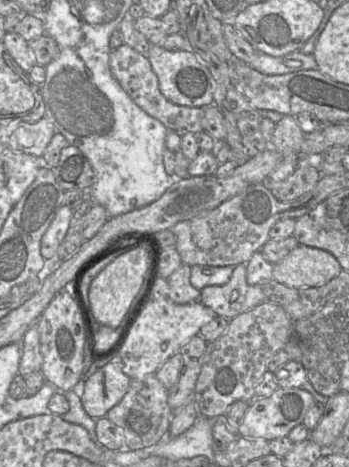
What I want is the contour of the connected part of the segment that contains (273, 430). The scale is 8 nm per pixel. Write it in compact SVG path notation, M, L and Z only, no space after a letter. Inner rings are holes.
M278 388L267 398L254 399L244 415L238 435L247 438L262 438L267 441L288 436L290 431L303 423L307 412L316 404L314 397L302 388Z

